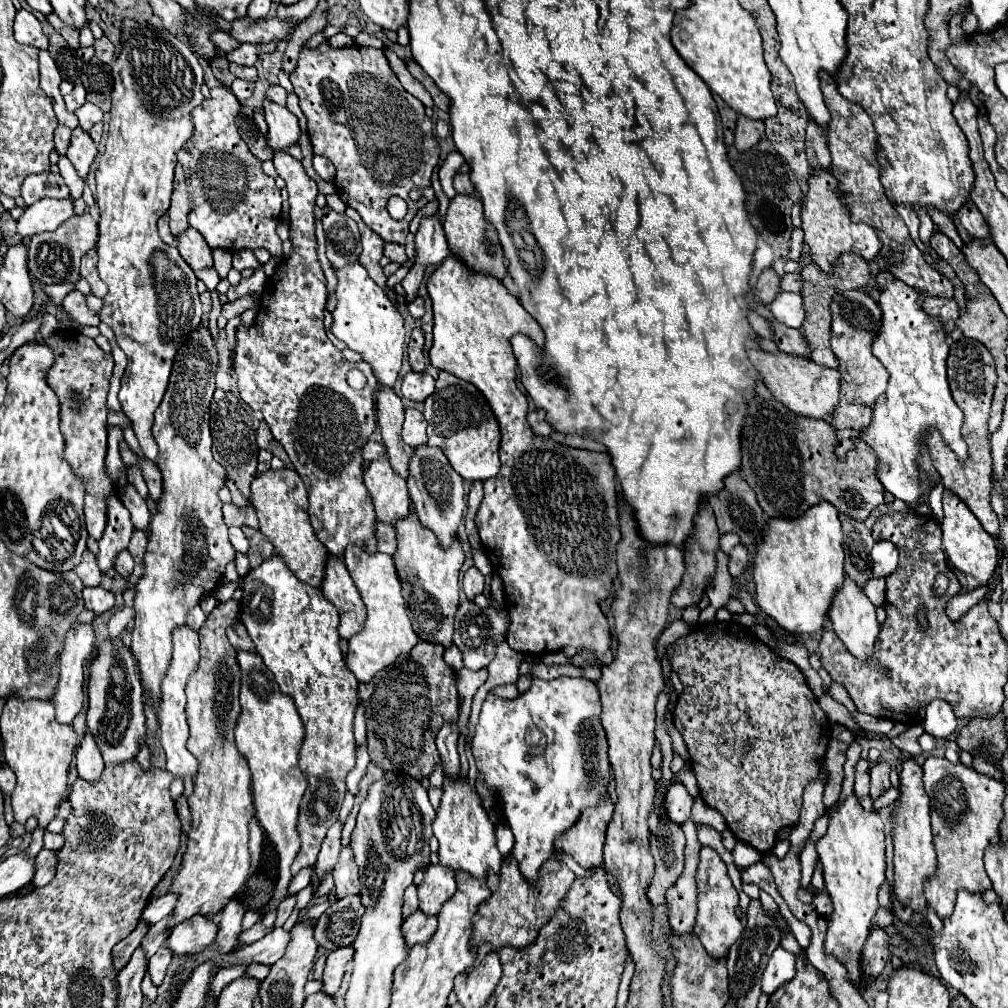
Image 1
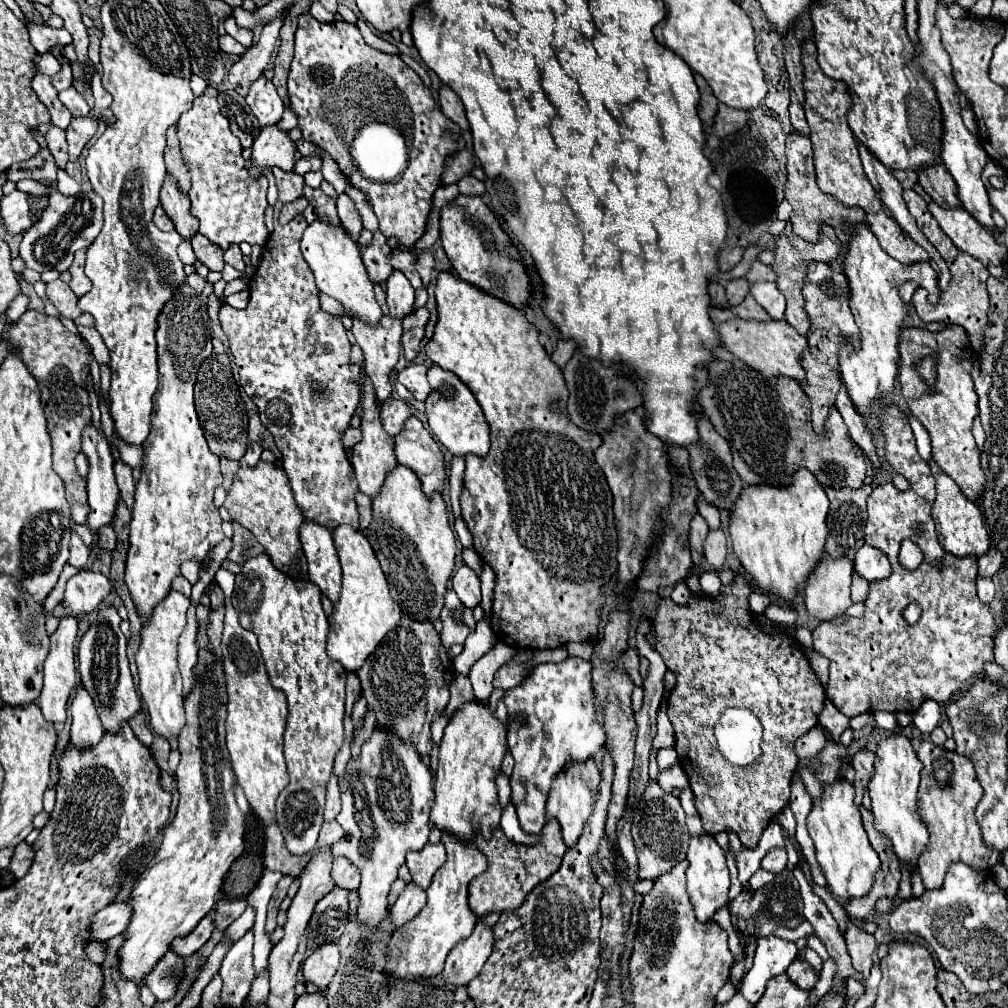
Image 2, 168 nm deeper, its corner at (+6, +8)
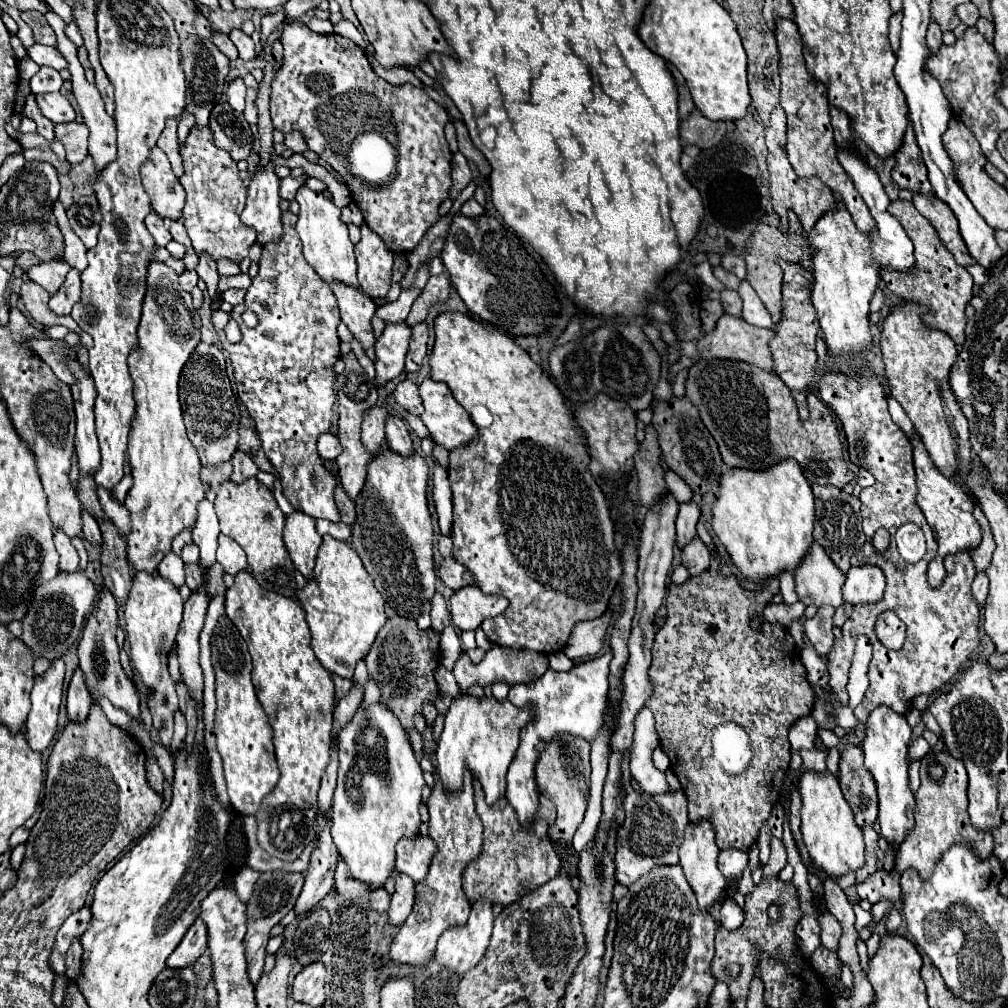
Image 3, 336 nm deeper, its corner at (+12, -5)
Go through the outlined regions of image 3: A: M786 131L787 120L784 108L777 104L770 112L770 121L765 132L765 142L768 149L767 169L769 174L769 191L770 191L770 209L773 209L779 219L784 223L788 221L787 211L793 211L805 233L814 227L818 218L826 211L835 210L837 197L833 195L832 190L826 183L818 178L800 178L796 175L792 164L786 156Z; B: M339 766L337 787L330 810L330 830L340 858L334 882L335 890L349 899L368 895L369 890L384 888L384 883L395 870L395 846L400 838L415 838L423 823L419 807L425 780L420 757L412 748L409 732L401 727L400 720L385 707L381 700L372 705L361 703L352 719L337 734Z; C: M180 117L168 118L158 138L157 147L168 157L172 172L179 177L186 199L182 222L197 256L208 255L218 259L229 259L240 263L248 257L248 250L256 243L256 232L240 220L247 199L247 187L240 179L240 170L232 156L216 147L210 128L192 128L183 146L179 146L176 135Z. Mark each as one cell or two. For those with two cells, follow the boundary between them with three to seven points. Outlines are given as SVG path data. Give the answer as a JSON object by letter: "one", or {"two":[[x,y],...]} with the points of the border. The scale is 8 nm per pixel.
{"A":"one","B":{"two":[[340,857],[347,865],[350,873],[359,881],[362,881],[369,889]]},"C":{"two":[[180,147],[179,152],[183,168],[180,177]]}}

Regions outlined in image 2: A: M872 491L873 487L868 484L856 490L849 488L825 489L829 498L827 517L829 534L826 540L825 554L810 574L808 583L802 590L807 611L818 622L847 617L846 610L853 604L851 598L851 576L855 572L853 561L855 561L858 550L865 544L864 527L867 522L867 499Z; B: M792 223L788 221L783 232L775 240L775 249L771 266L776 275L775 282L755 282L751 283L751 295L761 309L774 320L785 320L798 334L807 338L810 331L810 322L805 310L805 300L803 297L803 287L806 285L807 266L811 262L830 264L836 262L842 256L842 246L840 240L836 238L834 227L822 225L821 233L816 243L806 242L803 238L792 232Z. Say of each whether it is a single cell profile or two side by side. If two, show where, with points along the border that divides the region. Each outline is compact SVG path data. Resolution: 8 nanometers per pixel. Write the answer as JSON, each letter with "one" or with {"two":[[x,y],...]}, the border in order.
{"A":{"two":[[825,553],[835,558],[845,557],[852,561]]},"B":{"two":[[775,282],[785,302],[785,319]]}}

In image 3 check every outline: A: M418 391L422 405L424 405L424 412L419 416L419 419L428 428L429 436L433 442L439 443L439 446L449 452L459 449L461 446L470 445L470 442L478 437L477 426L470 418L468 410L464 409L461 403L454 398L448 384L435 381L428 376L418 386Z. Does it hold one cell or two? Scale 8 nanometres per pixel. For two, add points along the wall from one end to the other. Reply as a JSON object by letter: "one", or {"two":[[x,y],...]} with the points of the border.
{"A":"one"}

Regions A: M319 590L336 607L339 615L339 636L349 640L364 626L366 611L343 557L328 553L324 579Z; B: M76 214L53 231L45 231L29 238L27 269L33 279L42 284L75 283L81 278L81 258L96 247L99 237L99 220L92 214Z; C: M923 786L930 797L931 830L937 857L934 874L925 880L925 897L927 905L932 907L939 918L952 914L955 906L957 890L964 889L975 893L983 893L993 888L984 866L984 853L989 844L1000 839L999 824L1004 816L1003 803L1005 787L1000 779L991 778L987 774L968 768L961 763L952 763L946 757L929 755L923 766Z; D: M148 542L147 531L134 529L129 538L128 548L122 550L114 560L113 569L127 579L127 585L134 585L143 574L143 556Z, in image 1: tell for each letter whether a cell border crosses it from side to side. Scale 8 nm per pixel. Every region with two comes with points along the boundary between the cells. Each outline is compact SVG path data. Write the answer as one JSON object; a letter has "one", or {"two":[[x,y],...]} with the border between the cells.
{"A":"one","B":"one","C":"one","D":{"two":[[127,549],[134,562],[127,578]]}}

